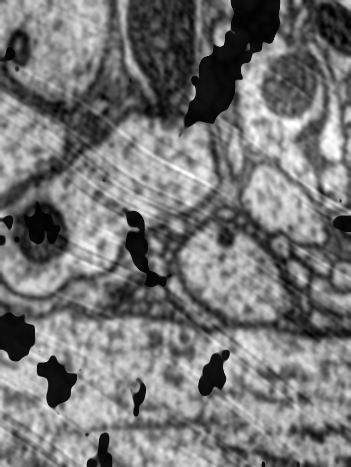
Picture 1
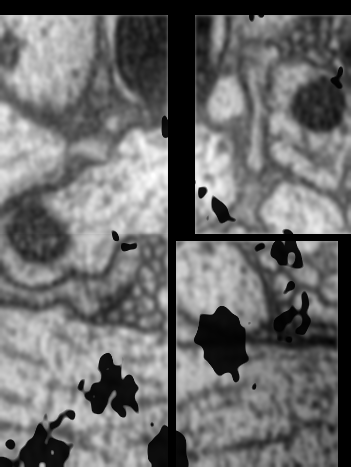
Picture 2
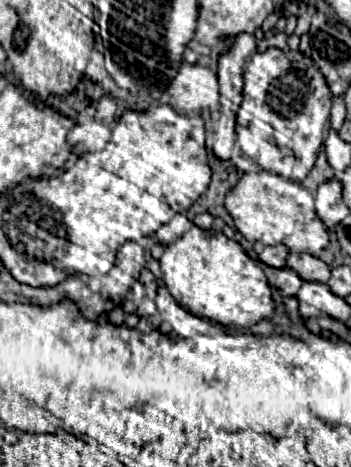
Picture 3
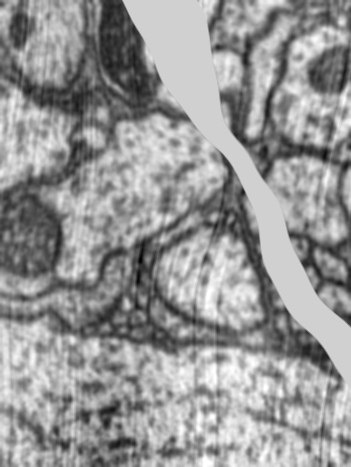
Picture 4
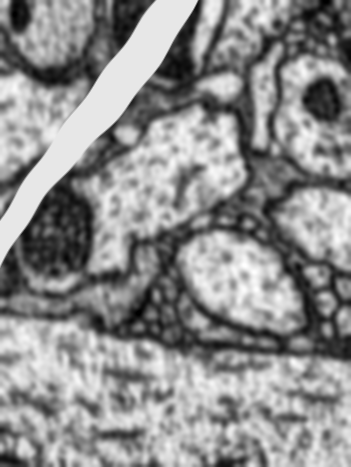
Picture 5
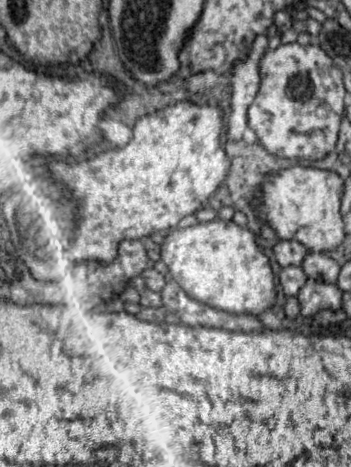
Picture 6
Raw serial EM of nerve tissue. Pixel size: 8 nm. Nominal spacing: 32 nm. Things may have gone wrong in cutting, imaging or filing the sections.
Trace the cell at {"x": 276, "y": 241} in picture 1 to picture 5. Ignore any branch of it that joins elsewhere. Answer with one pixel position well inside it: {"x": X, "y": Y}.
{"x": 319, "y": 276}

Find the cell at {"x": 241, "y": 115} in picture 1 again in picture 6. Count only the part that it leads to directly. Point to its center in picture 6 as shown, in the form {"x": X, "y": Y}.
{"x": 298, "y": 112}

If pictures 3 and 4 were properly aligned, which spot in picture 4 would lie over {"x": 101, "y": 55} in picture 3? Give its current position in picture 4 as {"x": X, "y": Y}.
{"x": 93, "y": 62}

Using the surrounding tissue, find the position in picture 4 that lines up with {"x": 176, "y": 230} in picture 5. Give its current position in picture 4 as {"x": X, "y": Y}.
{"x": 158, "y": 235}

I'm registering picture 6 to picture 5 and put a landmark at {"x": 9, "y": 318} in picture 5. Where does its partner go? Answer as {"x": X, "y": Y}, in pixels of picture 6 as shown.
{"x": 8, "y": 308}

